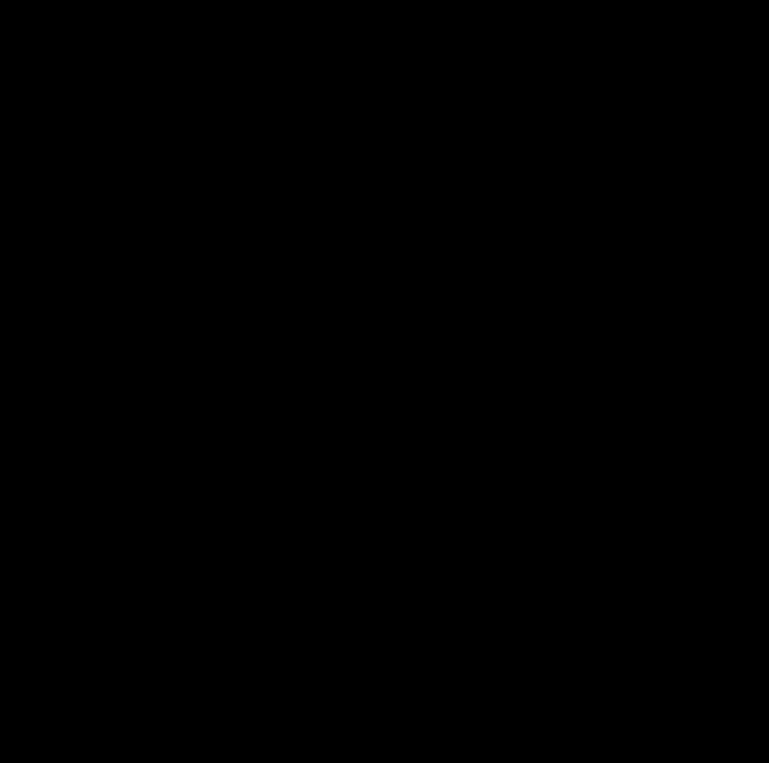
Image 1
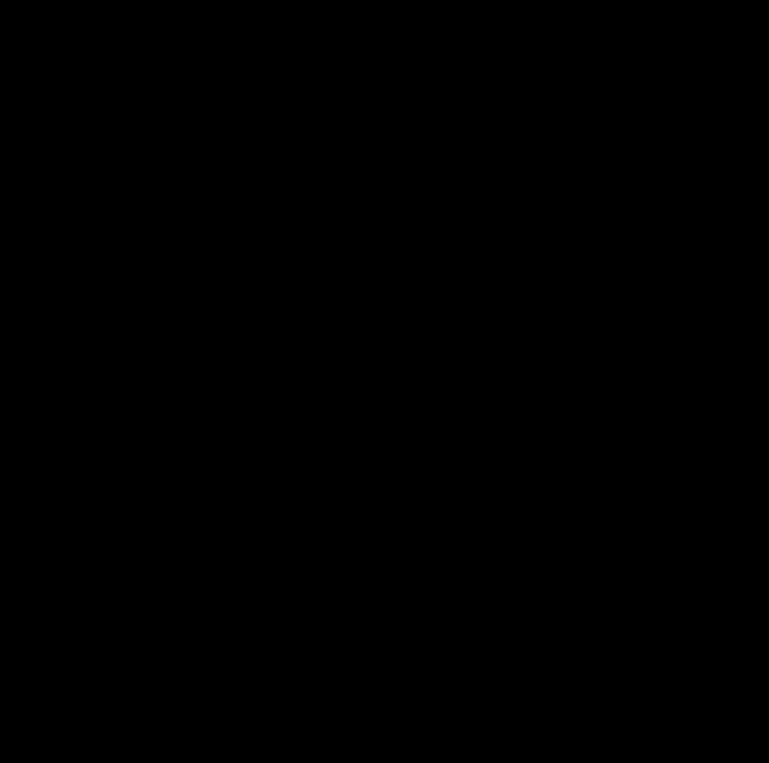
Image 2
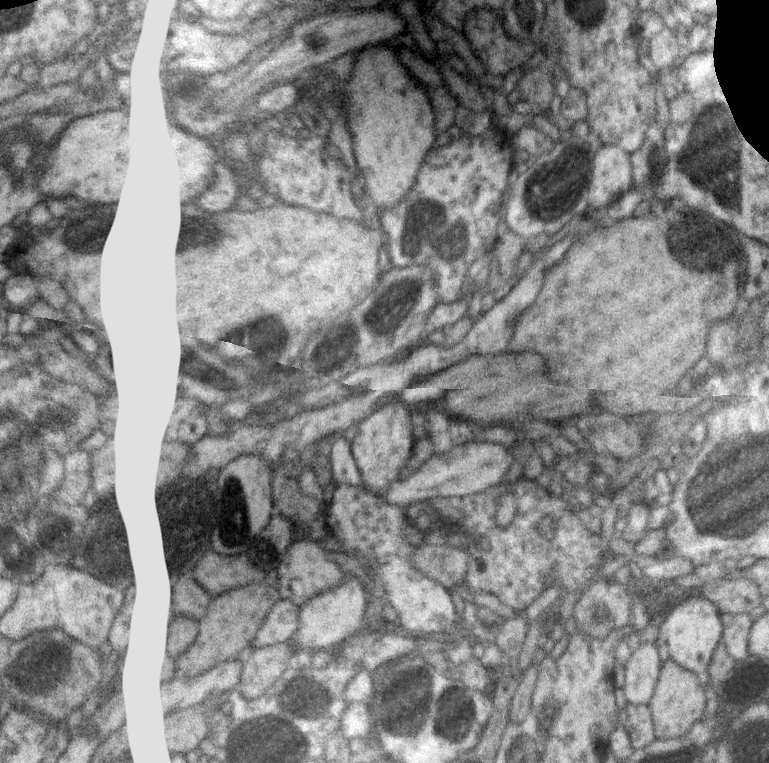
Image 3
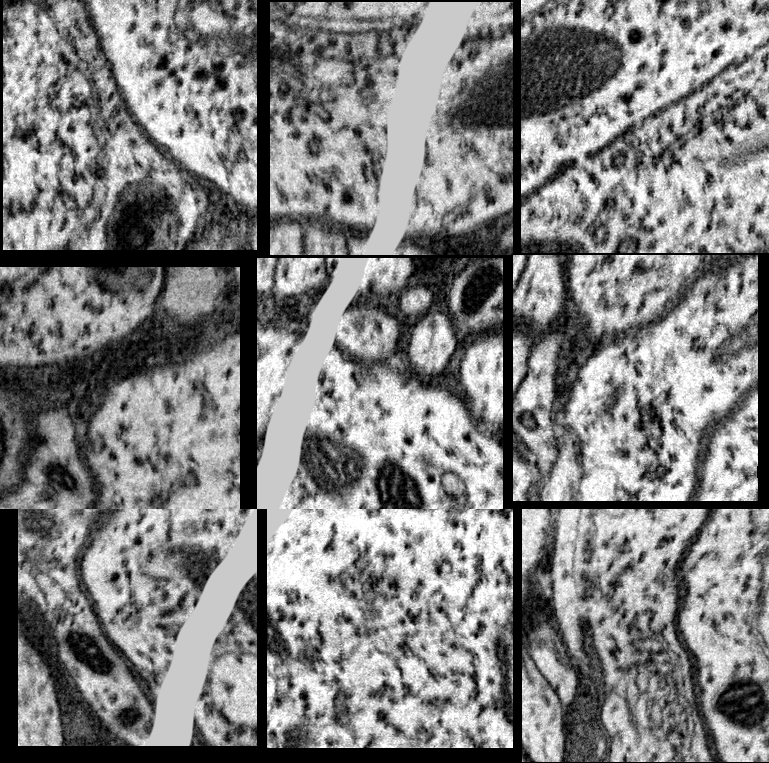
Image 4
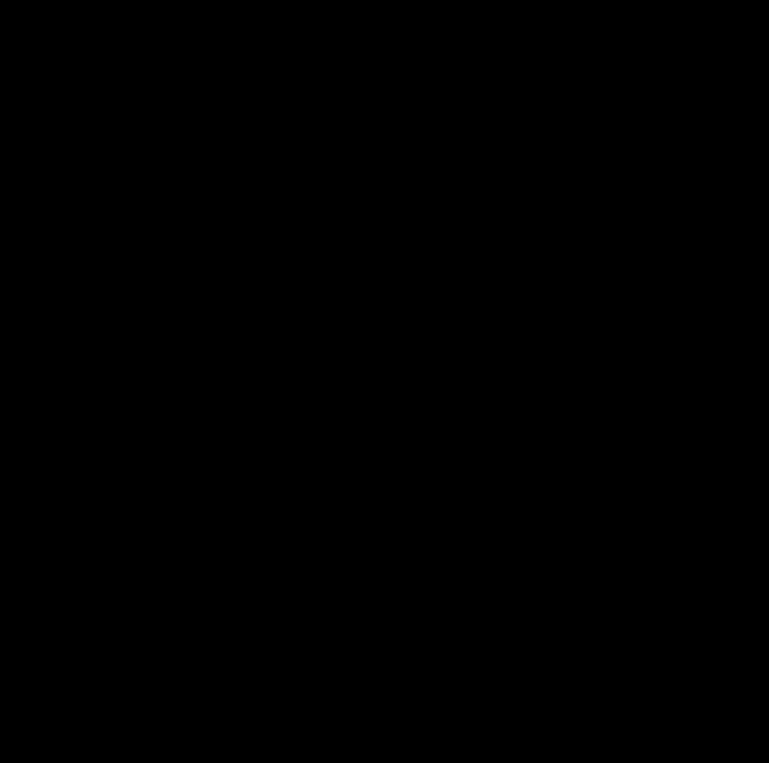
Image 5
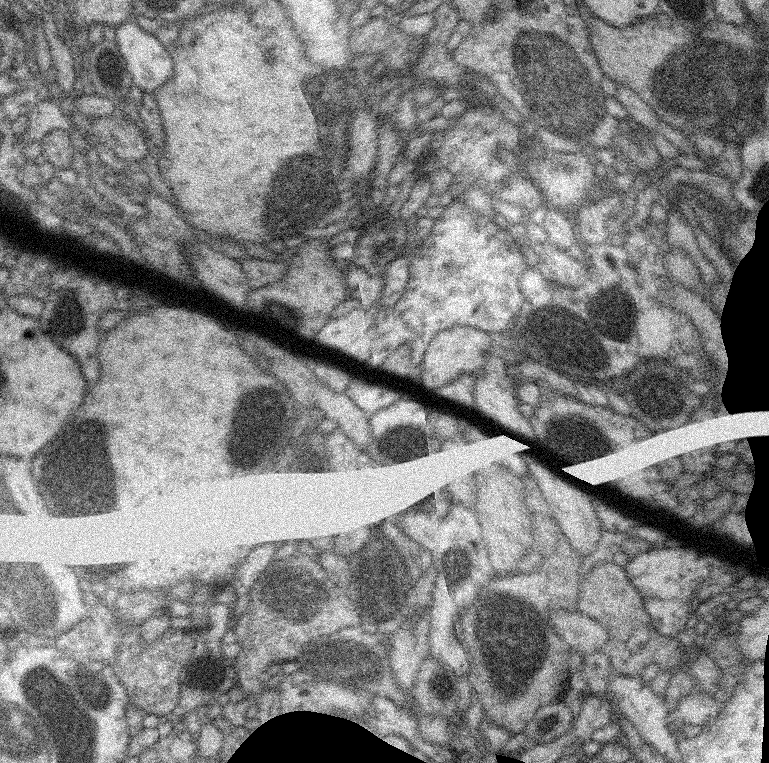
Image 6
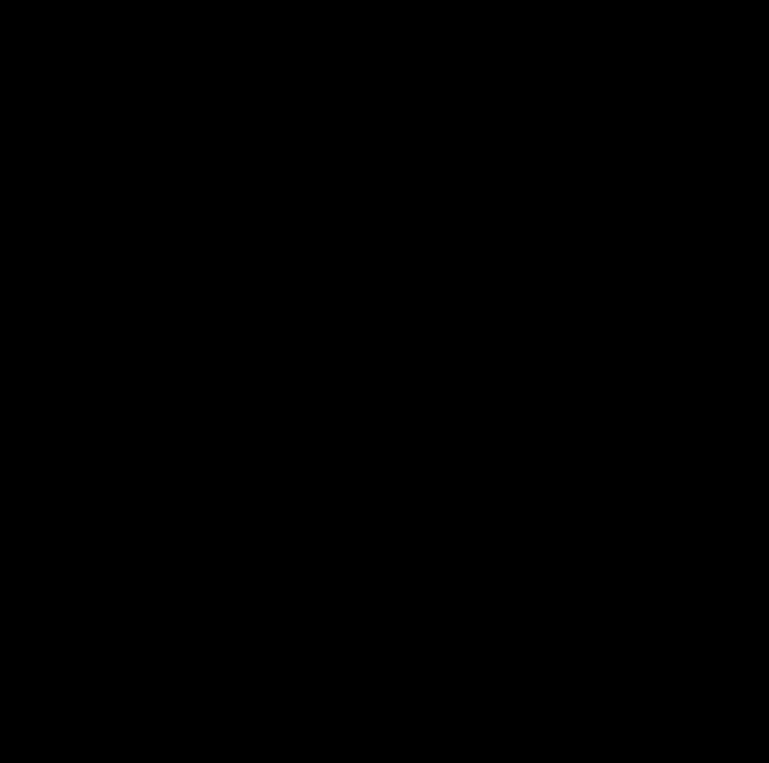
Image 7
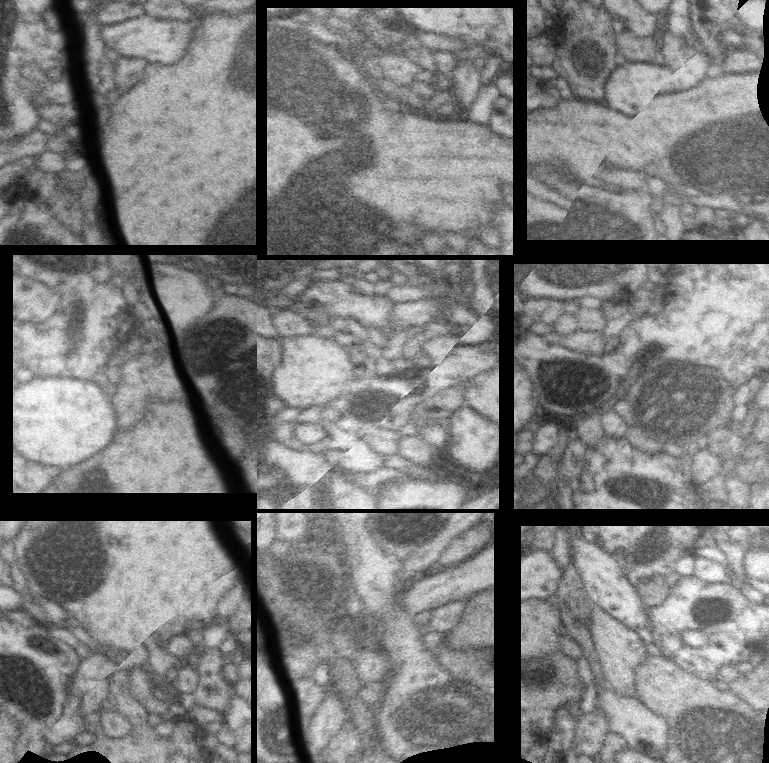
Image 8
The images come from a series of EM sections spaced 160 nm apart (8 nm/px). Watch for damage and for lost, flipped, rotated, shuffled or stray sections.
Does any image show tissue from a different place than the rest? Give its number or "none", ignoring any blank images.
4

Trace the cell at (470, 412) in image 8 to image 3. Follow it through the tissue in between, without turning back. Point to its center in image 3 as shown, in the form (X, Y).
(281, 623)

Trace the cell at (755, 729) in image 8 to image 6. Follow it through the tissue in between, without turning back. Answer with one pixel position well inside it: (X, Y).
(634, 647)

